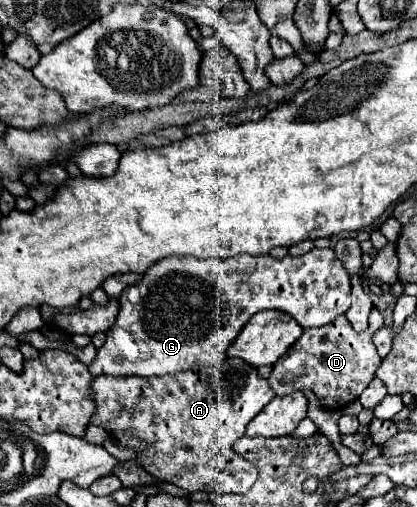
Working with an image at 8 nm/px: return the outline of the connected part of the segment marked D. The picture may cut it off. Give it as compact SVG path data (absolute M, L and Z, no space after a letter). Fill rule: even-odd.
M377 309L371 311L369 317L369 329L363 333L355 333L351 329L351 323L345 315L337 317L333 323L317 327L317 329L305 329L299 341L291 345L287 355L283 355L271 371L271 377L267 379L271 389L277 395L289 395L295 391L313 391L319 403L327 409L343 409L349 403L357 401L363 389L371 383L371 377L375 375L375 369L379 367L379 353L371 341L373 333L383 325L383 317Z

